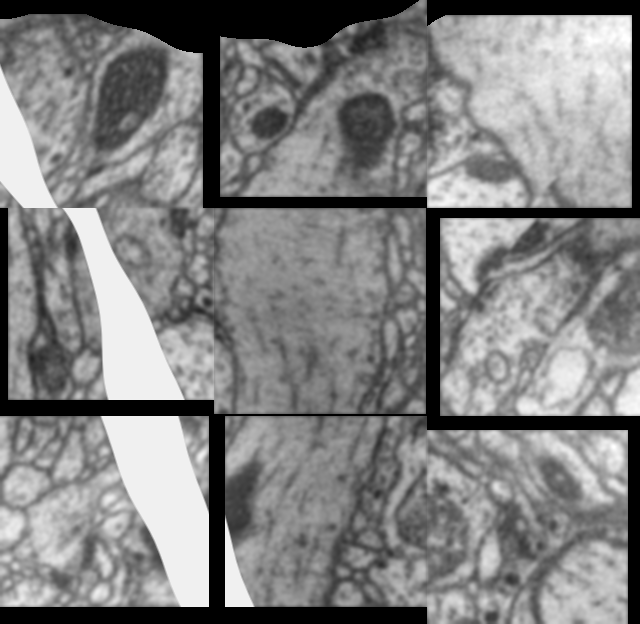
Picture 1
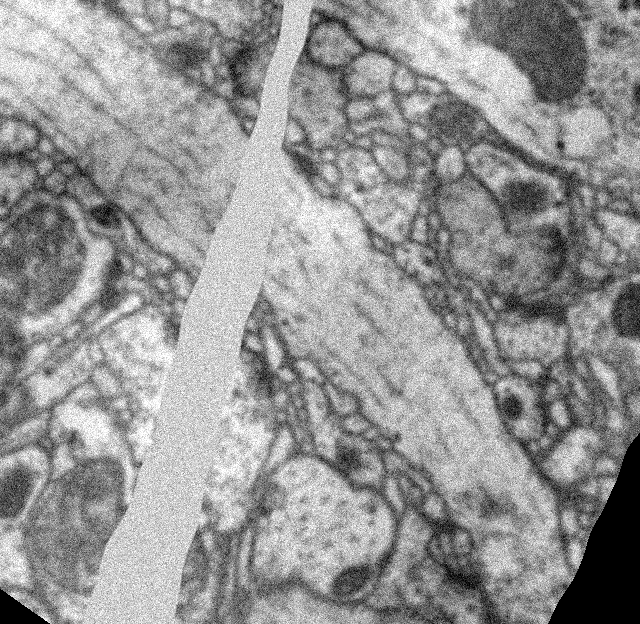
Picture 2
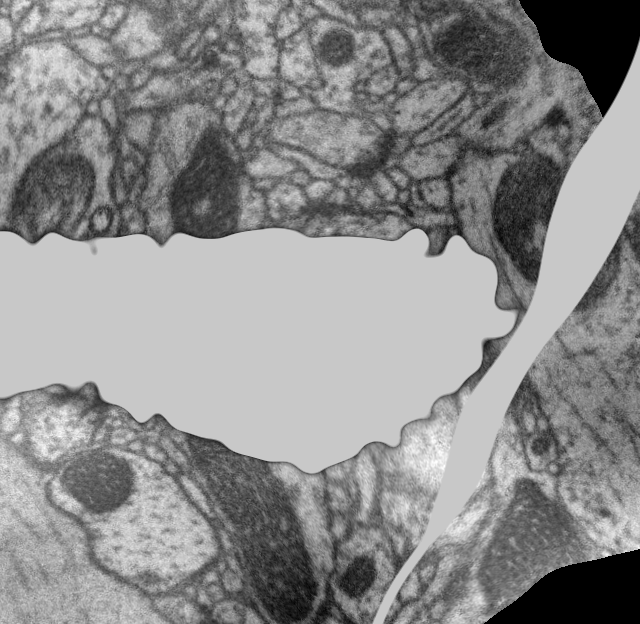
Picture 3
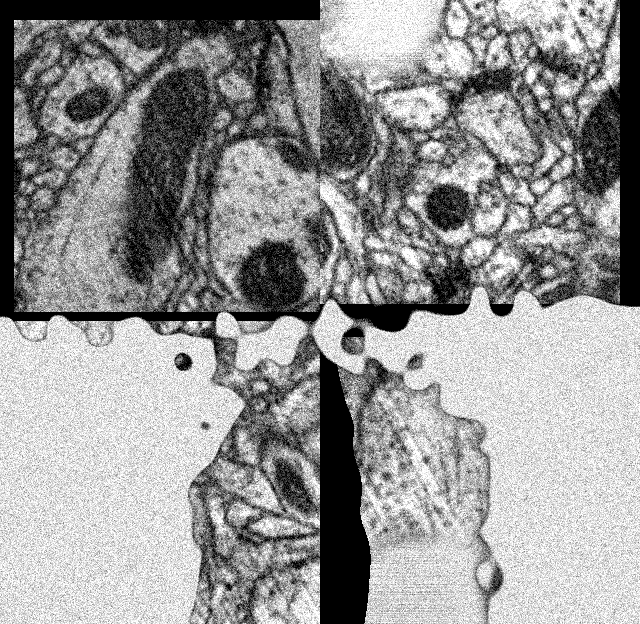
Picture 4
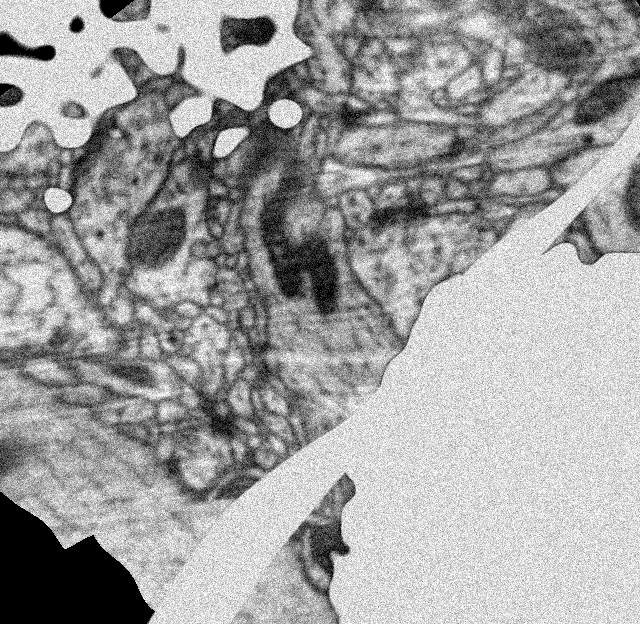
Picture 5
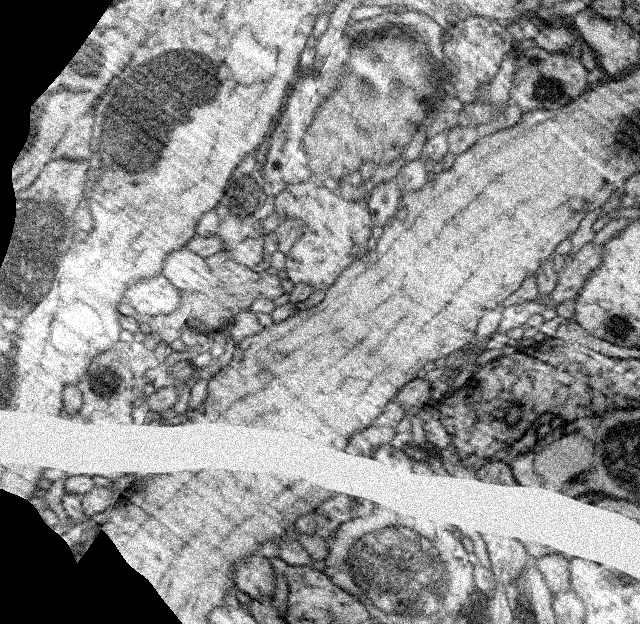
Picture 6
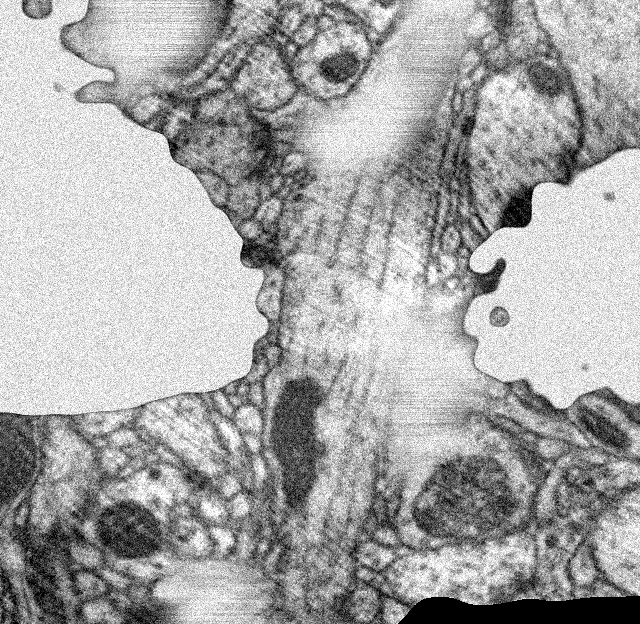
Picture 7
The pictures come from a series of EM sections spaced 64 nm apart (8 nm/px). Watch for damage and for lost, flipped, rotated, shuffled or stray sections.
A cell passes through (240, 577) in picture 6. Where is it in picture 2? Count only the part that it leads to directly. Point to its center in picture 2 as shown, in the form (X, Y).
(11, 139)

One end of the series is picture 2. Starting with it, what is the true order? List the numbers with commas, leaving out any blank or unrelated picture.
2, 6, 1, 7, 4, 3, 5

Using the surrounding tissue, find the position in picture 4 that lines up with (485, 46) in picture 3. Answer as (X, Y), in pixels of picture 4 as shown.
(333, 123)

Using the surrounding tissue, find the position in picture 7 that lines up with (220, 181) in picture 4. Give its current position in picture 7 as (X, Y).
(473, 121)

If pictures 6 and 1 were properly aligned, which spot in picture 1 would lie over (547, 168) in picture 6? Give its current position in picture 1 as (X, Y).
(314, 184)

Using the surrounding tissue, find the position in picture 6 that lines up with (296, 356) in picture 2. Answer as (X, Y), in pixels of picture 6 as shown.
(477, 333)

